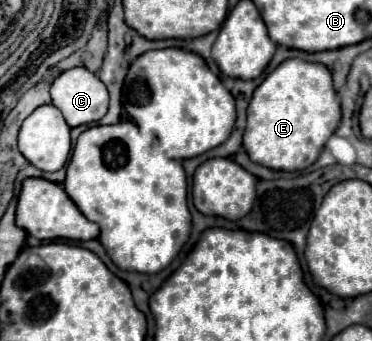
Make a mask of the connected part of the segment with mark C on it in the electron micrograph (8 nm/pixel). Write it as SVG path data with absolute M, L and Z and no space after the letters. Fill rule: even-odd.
M85 67L63 71L51 85L51 99L69 127L95 123L109 107L105 83Z

